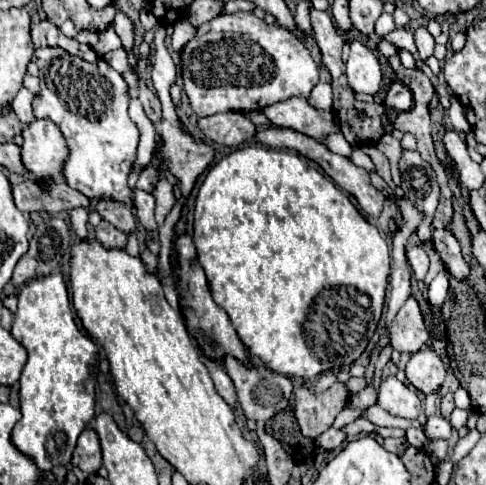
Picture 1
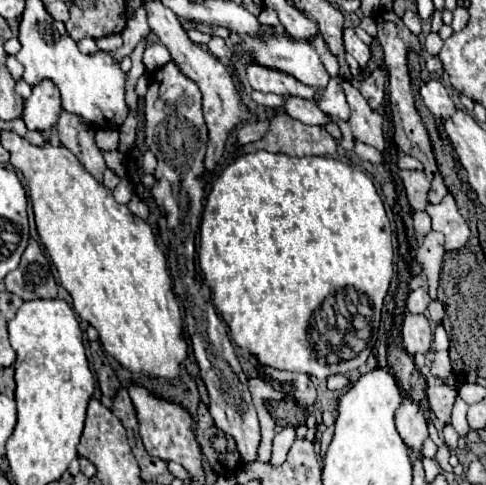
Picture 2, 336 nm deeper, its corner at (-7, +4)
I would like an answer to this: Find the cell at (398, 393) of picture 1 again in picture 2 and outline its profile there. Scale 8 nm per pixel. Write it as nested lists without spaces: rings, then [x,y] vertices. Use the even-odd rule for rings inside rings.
[[[405,397],[401,409],[395,413],[395,425],[405,445],[413,453],[421,453],[421,445],[429,437],[429,433],[427,433],[425,415],[419,409],[419,405],[415,405],[411,399]]]

